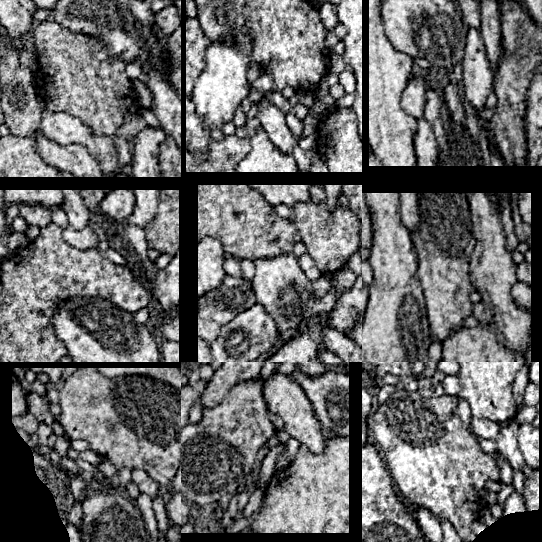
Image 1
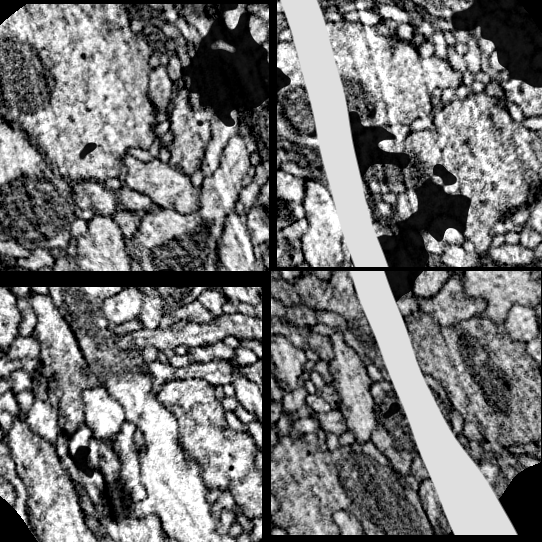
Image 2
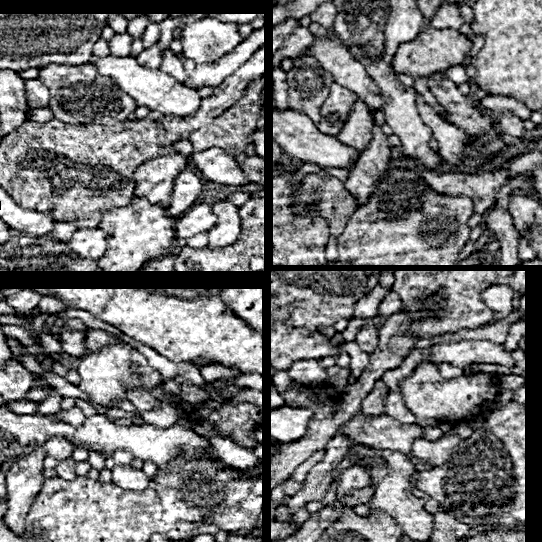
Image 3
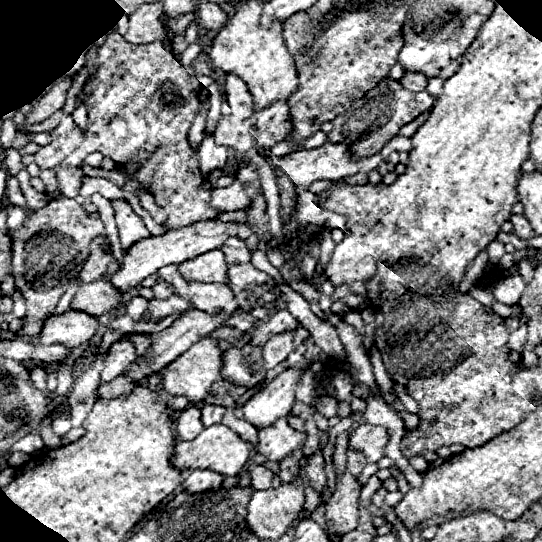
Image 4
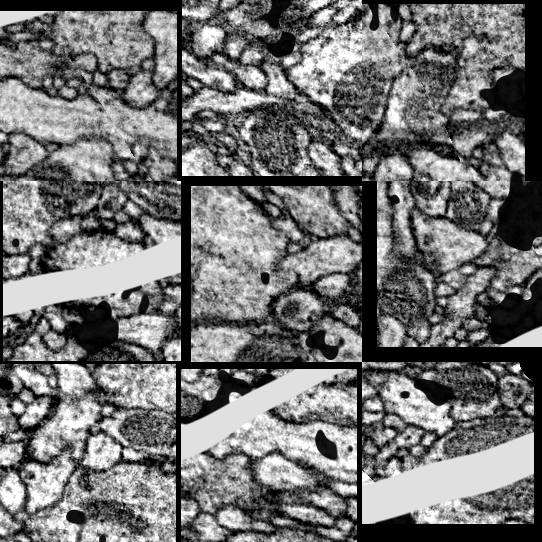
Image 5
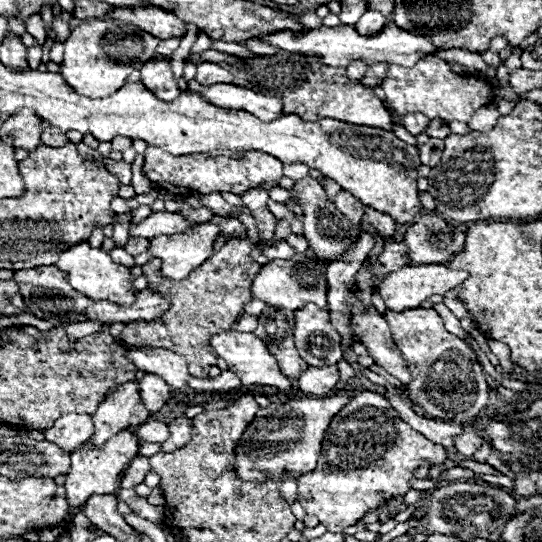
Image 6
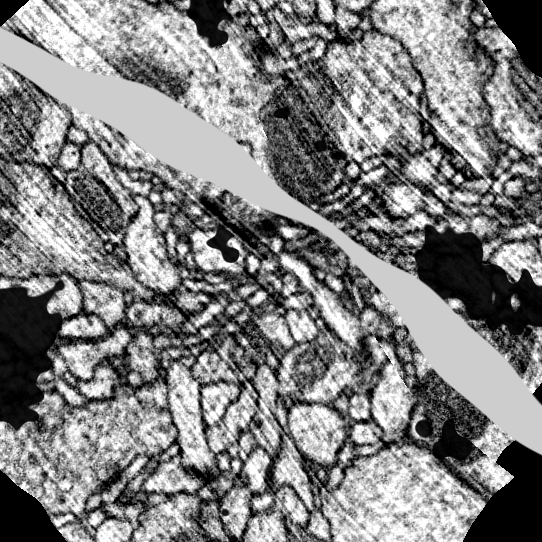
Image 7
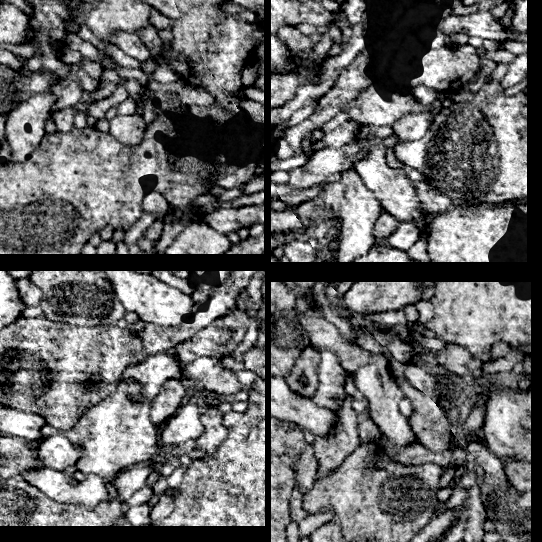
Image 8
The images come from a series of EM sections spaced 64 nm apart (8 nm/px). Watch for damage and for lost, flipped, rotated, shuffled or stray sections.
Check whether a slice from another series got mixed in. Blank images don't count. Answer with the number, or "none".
none

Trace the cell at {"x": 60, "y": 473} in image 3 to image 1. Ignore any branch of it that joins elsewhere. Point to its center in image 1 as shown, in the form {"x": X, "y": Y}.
{"x": 328, "y": 12}

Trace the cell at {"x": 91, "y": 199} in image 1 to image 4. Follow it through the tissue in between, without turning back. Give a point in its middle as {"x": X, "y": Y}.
{"x": 270, "y": 125}

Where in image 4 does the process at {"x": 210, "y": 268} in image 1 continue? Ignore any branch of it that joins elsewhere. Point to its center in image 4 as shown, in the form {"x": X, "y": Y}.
{"x": 147, "y": 256}

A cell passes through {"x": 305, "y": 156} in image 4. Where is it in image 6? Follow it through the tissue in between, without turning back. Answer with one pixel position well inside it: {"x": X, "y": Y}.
{"x": 91, "y": 271}

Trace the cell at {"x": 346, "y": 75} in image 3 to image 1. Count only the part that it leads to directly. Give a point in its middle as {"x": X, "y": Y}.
{"x": 280, "y": 287}

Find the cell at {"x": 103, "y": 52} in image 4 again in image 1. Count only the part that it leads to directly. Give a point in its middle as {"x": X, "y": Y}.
{"x": 47, "y": 272}

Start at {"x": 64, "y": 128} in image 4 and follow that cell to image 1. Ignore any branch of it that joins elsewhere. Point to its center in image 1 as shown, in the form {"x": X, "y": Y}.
{"x": 138, "y": 422}

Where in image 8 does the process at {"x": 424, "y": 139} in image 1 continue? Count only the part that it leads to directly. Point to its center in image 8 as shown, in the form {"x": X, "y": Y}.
{"x": 278, "y": 88}

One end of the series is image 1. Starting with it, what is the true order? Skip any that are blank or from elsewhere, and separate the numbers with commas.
1, 6, 5, 2, 3, 8, 7, 4

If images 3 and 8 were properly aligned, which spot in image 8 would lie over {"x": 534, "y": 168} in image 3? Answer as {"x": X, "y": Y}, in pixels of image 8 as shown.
{"x": 483, "y": 410}

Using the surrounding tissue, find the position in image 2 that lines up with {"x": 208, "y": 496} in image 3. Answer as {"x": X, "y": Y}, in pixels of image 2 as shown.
{"x": 197, "y": 435}

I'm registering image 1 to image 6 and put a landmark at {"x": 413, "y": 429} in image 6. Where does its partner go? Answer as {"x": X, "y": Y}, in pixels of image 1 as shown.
{"x": 178, "y": 462}

